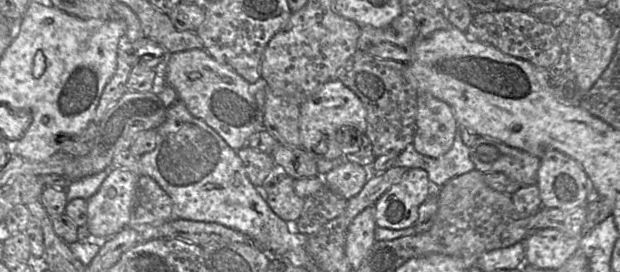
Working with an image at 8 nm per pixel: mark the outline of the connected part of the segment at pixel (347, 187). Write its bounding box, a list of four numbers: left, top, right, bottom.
[323,160,370,200]

